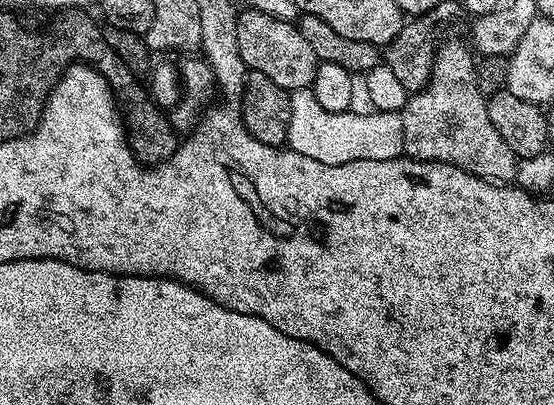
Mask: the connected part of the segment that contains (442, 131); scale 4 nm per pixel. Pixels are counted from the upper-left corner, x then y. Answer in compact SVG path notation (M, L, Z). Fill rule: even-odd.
M449 37L439 42L438 52L434 55L432 73L425 89L413 92L400 110L404 125L404 152L412 159L423 159L429 163L447 163L459 167L468 174L480 177L489 183L513 184L518 174L516 157L510 152L508 145L504 145L504 137L496 133L496 125L492 125L492 117L488 117L487 96L482 95L478 88L475 52L465 42L463 43Z

